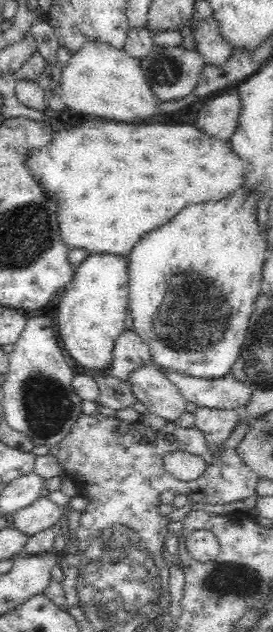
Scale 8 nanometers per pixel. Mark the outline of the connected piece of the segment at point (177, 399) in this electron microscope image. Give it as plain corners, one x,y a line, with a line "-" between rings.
150,362
133,371
126,382
131,386
136,401
144,404
146,410
168,421
179,418
185,412
188,401
165,377
163,370

